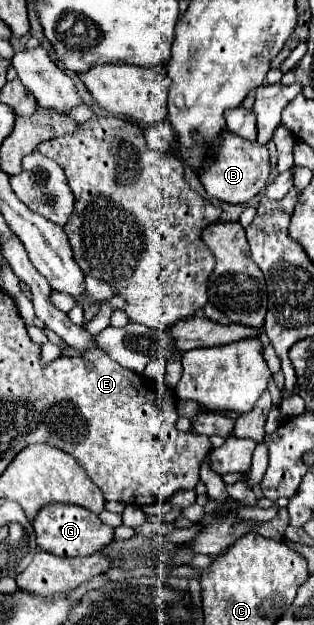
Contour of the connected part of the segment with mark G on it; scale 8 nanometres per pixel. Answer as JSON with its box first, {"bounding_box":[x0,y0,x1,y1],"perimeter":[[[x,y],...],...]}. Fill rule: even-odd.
{"bounding_box":[33,504,113,556],"perimeter":[[[49,504],[49,508],[43,508],[35,520],[33,530],[37,536],[37,548],[55,556],[89,556],[105,548],[109,542],[113,542],[113,528],[103,524],[97,514],[69,506],[69,504]]]}

